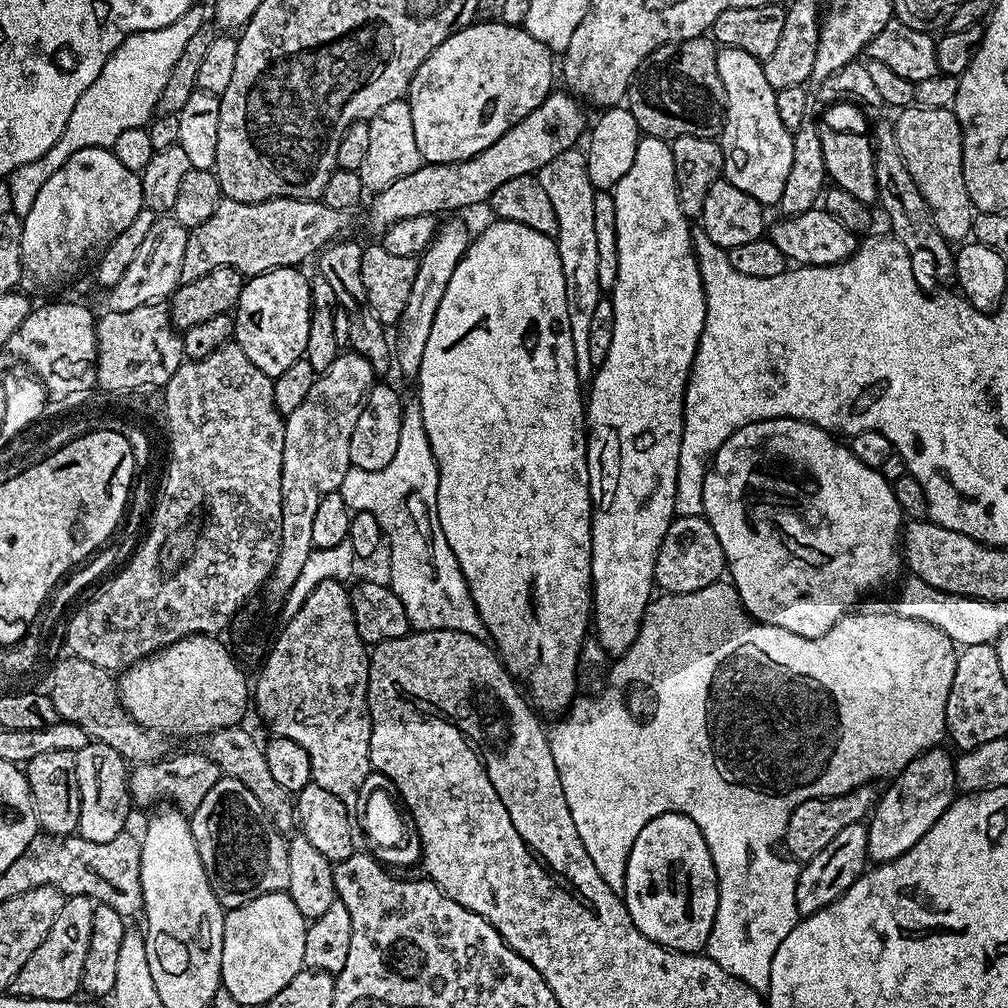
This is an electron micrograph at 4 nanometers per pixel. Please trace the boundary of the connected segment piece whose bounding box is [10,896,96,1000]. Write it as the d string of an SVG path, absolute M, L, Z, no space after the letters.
M69 896L64 901L54 926L50 926L46 938L38 942L38 950L26 958L22 970L14 974L10 985L11 995L27 1000L70 1000L81 991L83 967L90 947L91 919L96 904L85 896Z

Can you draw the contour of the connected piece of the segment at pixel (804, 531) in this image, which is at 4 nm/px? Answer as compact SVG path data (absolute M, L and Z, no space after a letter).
M789 416L747 424L734 434L730 434L726 442L722 442L722 446L708 466L708 473L702 486L704 499L702 515L710 522L710 526L714 526L714 534L718 534L718 542L722 542L726 572L735 581L736 592L740 595L742 606L747 610L748 615L760 624L782 626L782 630L790 630L790 634L802 634L802 638L822 638L826 630L834 627L843 616L849 615L853 607L851 604L863 592L878 587L883 580L891 578L892 572L902 568L902 513L892 484L878 468L871 468L858 462L858 458L854 458L852 449L847 443L836 444L836 440L837 437L833 433L822 430L805 420L795 420Z

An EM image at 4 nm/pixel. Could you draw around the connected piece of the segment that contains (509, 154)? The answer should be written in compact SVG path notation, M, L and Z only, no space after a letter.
M554 90L544 99L542 106L538 106L538 110L530 110L530 114L526 114L522 122L510 126L498 142L486 146L486 150L474 154L469 160L449 164L421 163L414 174L406 174L406 178L398 178L398 182L390 182L386 190L375 193L368 208L369 226L376 234L382 234L394 226L394 222L402 222L402 218L436 216L440 212L452 214L457 211L455 208L483 205L488 196L502 186L502 182L539 173L546 162L577 147L590 124L590 120L584 117L584 111L585 105L575 96L564 90Z

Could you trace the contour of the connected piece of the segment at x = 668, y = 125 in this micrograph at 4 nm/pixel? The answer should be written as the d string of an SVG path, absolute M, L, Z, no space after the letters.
M711 35L695 36L689 40L679 40L673 44L658 46L638 66L634 78L628 87L626 107L634 114L634 122L638 122L641 133L646 136L656 136L659 140L669 142L683 136L707 136L716 138L724 130L724 103L726 90L722 86L722 78L718 78L718 45Z

